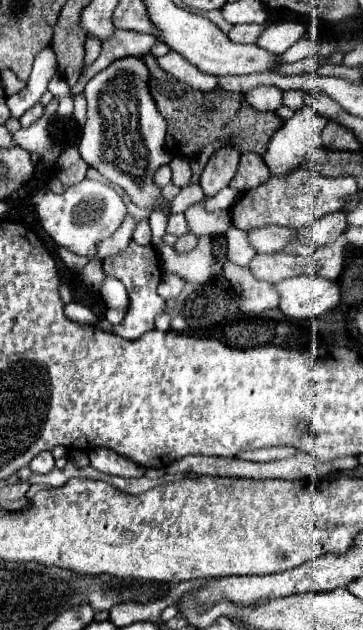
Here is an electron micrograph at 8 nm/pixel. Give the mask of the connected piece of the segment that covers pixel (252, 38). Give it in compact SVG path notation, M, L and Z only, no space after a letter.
M268 22L266 24L238 24L228 32L228 38L242 44L256 44L266 28L268 28Z

